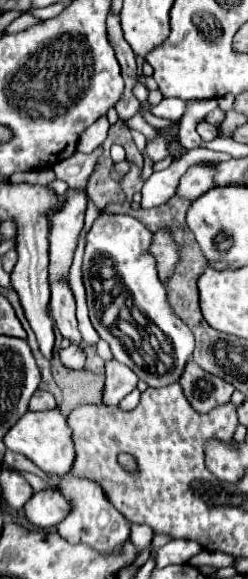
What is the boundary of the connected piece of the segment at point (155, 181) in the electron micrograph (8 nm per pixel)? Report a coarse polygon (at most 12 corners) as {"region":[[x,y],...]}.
{"region":[[192,149],[168,169],[152,173],[140,207],[166,203],[180,177],[198,161],[227,161],[228,153]]}

